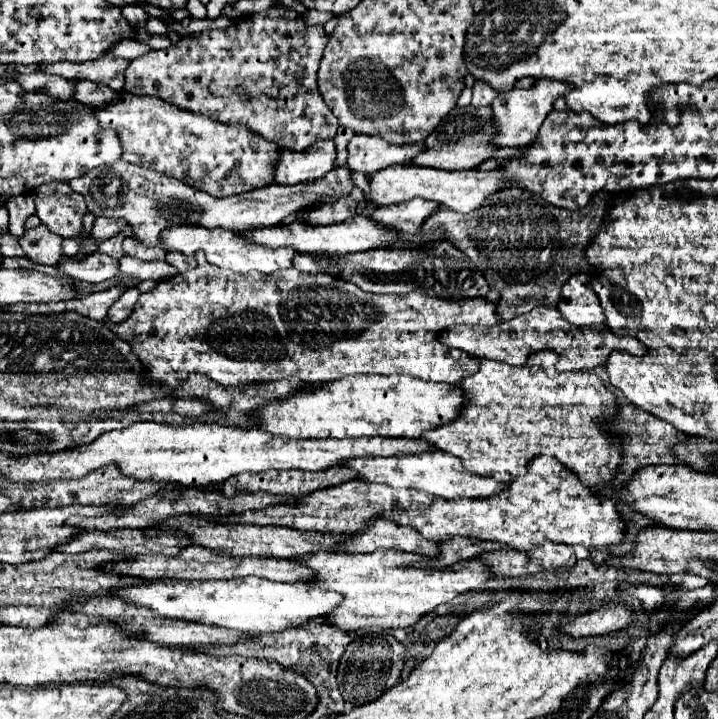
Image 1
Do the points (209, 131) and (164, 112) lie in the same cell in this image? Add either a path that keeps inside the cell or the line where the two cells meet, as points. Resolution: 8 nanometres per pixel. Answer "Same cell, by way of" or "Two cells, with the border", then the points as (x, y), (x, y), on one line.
Same cell, by way of (187, 120)

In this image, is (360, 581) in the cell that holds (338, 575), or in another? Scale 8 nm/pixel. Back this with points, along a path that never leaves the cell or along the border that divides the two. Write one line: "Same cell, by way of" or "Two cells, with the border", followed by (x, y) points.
Same cell, by way of (349, 578)

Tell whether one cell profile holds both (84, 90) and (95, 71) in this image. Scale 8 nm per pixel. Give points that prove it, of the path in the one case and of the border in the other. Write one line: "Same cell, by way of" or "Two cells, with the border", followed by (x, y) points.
Two cells, with the border (73, 79), (85, 79), (90, 80), (91, 82), (98, 82), (99, 84), (104, 84), (105, 86), (109, 86), (109, 88), (118, 91)

